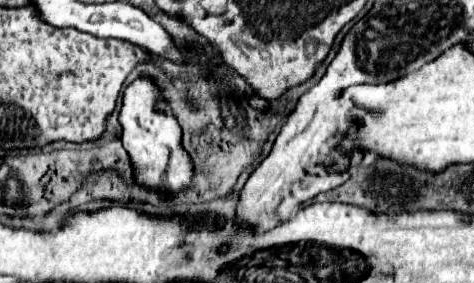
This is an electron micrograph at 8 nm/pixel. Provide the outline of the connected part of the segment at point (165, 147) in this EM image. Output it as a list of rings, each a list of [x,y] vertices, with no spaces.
[[[141,76],[125,88],[119,124],[123,128],[123,148],[131,156],[139,184],[177,192],[191,182],[193,166],[189,154],[181,148],[181,128],[175,116],[167,112],[167,102],[163,100],[159,86],[149,76]]]

